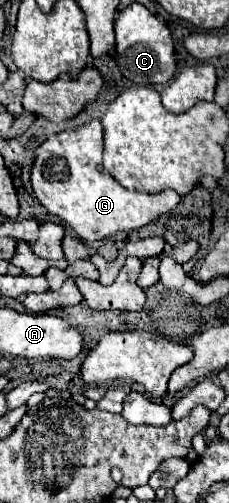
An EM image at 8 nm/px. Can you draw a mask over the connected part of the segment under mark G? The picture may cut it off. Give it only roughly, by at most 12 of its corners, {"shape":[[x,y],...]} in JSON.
{"shape":[[103,125],[51,135],[31,185],[83,241],[173,211],[175,191],[121,187]]}

